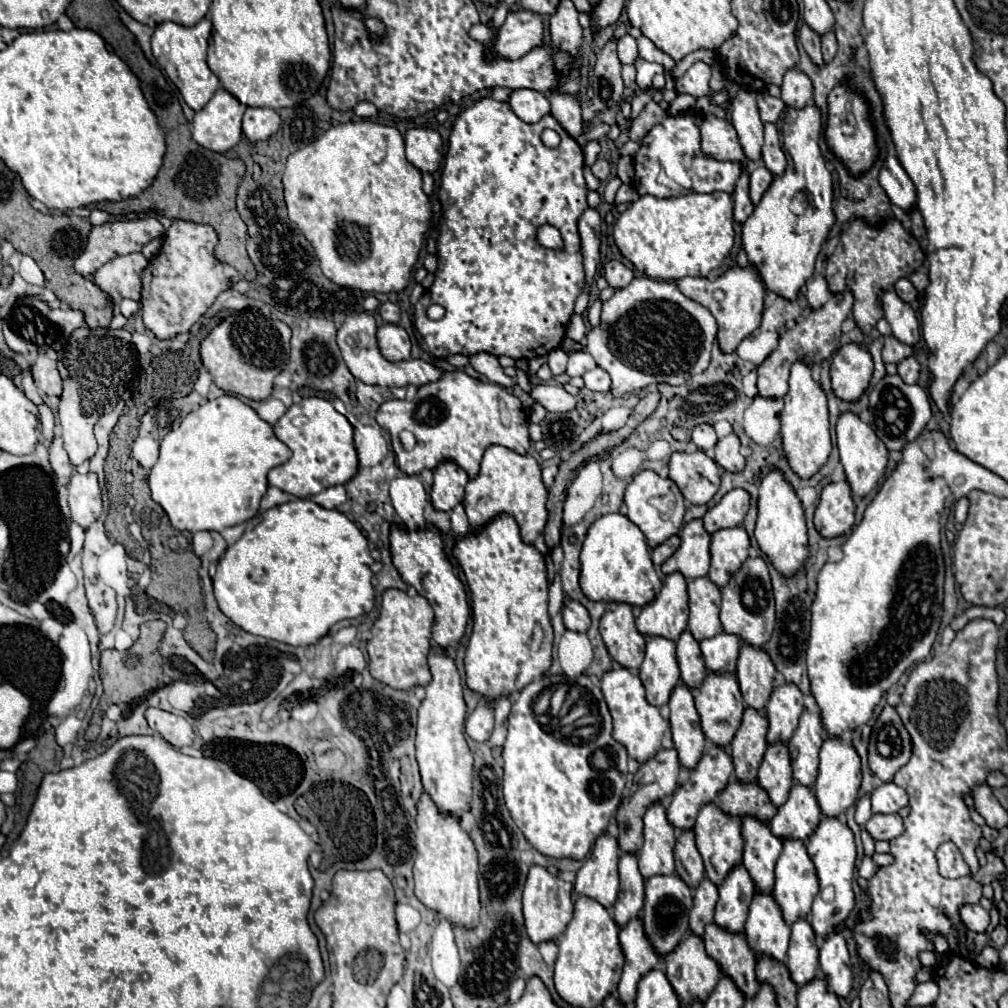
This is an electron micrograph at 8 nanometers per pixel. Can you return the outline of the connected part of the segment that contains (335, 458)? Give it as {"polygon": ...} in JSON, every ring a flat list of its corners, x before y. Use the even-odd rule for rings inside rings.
{"polygon":[[307,397,301,403,291,405,277,425,273,425,273,431,277,439,293,451,293,455,287,463,269,471,267,481,271,487,295,497,311,497,331,485,347,483,359,469,353,445,353,427,327,399]]}

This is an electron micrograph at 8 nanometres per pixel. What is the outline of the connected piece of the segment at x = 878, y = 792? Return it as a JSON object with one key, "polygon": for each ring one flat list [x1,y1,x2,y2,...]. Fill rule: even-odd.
{"polygon":[[893,781,891,783,883,783,881,787,877,787,871,793,871,805,873,805,873,813,897,813,899,809,907,807,907,793,903,789,899,789]]}

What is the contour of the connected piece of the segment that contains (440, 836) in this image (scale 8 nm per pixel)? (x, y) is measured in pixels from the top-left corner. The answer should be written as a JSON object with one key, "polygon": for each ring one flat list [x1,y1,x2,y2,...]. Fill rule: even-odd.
{"polygon":[[425,791,419,797,415,821,417,821,417,847,419,847,419,853,417,853,415,865,413,865,415,895,429,909,447,917,453,925,463,925,463,927,475,925,475,921,479,919,479,909,481,909,479,891,477,891,477,849,475,849,475,843,469,839,469,833,461,827,461,823,455,815,437,811,433,799]]}

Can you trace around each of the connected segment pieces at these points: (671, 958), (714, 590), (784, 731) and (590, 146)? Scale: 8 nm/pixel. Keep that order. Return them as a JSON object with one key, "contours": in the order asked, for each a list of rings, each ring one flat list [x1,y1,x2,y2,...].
{"contours":[[[691,931,671,953,663,957,663,961,665,975,683,1003,693,997,705,1001,721,975,719,963,713,957,707,957,703,939]],[[709,577,689,579,689,631,697,641,703,637,713,637,721,633,719,621,719,605,721,605,721,591]],[[783,683,773,693,765,707,765,713,769,717,769,733,767,739,771,741,783,741,787,743,797,727,799,715,805,709,803,705,803,693,795,683]],[[589,141,585,147,583,147,583,155,585,155,585,165,593,165,597,155,599,155,599,143,597,141]]]}

